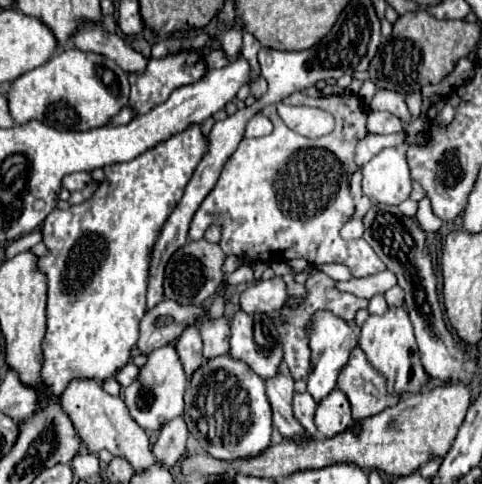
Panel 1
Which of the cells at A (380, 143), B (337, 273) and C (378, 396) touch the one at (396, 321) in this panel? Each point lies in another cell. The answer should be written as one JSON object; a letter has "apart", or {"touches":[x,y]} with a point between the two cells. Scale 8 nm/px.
{"A":"apart","B":"apart","C":{"touches":[377,372]}}

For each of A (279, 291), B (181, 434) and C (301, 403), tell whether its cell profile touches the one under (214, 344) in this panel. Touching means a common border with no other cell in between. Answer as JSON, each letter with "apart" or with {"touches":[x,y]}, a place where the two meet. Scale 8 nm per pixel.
{"A":"apart","B":"apart","C":"apart"}

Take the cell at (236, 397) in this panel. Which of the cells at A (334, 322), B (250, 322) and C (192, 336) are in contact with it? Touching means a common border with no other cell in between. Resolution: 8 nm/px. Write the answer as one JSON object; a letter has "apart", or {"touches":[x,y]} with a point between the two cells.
{"A":"apart","B":{"touches":[247,365]},"C":{"touches":[196,370]}}

